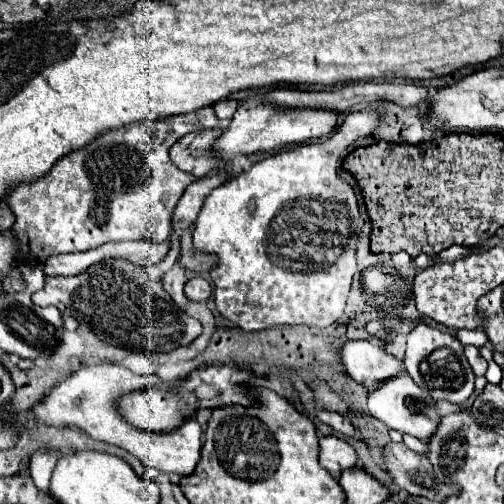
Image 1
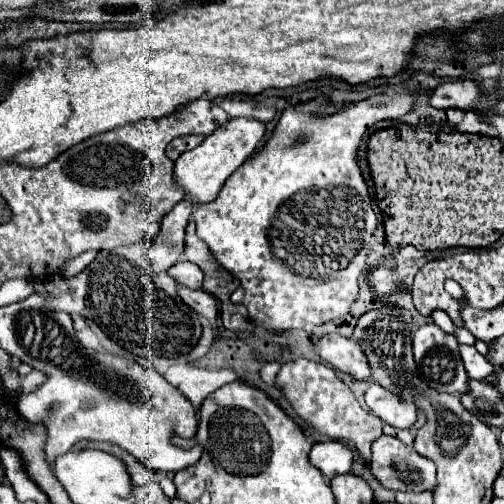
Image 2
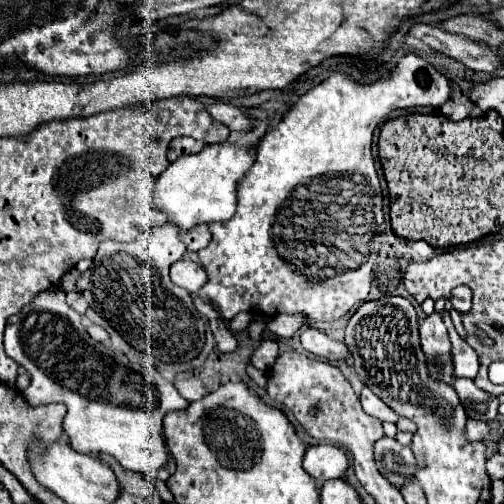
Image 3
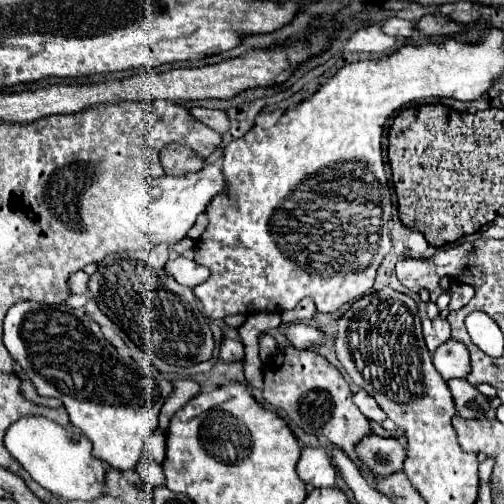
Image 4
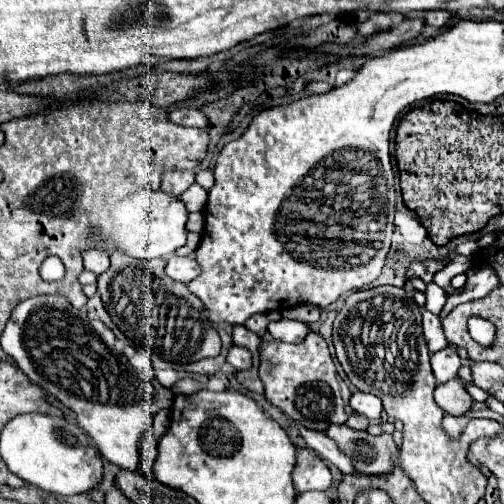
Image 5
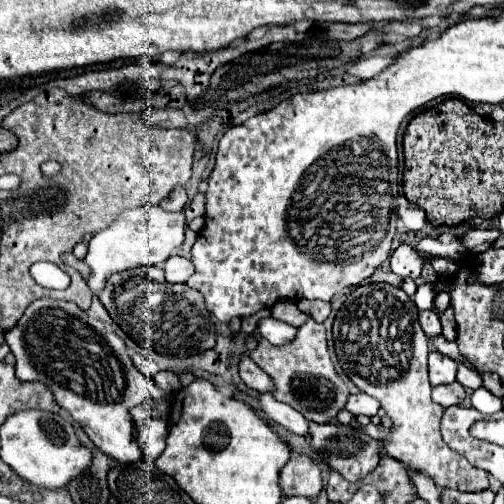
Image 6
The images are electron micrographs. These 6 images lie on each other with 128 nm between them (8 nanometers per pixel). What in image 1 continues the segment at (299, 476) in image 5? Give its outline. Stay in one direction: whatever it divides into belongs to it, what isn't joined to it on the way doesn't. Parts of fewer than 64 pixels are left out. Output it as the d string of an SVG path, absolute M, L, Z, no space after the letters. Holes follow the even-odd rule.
M324 436L320 438L320 466L338 478L344 470L356 466L356 452L338 436Z

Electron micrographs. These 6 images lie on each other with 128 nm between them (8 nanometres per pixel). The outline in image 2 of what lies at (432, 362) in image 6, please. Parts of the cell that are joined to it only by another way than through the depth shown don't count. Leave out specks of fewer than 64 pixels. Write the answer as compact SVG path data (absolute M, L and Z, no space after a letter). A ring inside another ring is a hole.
M460 344L460 356L462 356L462 362L464 362L466 374L468 374L470 378L484 380L484 378L492 372L492 366L486 362L486 358L484 358L474 346Z

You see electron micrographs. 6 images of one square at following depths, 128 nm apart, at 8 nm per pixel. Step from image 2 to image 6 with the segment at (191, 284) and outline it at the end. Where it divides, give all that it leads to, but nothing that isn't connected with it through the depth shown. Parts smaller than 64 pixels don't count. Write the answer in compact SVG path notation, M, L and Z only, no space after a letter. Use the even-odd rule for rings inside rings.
M170 256L166 260L166 268L164 270L166 270L166 280L170 284L186 282L192 276L192 272L194 272L192 262L188 258L184 258L184 256Z

